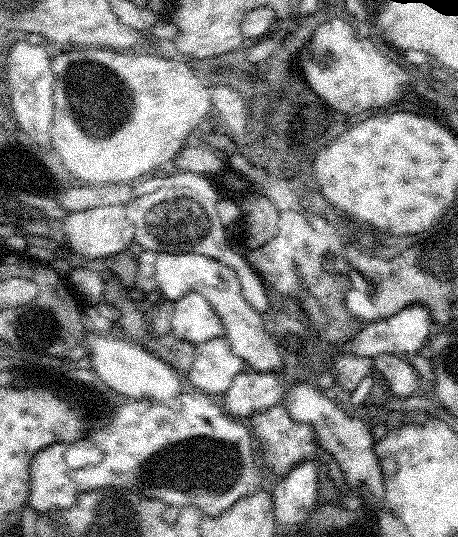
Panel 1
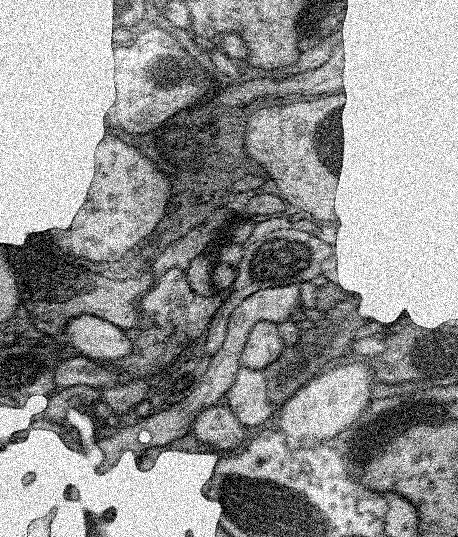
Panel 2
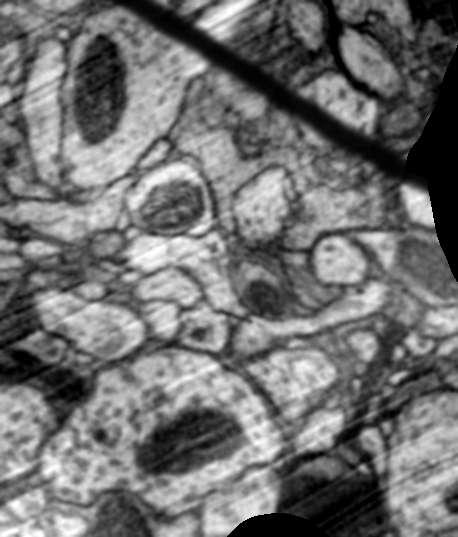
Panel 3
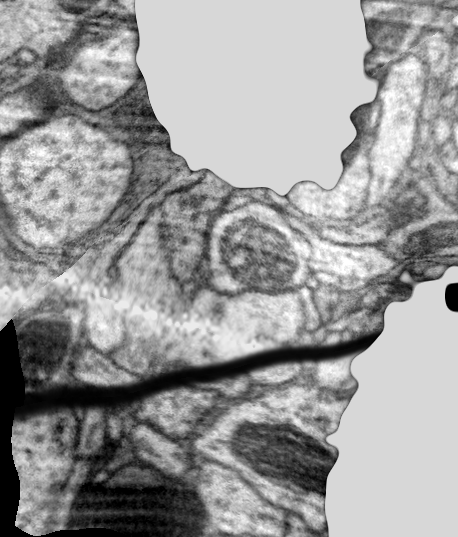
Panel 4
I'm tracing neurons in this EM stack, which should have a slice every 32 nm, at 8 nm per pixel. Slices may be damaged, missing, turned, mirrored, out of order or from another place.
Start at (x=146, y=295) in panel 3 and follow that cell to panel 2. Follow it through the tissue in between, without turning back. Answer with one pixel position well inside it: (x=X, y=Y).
(x=263, y=343)

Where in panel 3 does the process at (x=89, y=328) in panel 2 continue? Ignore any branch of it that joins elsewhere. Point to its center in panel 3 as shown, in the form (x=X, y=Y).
(x=337, y=259)

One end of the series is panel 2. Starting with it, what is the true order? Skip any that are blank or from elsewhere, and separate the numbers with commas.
2, 1, 4, 3

